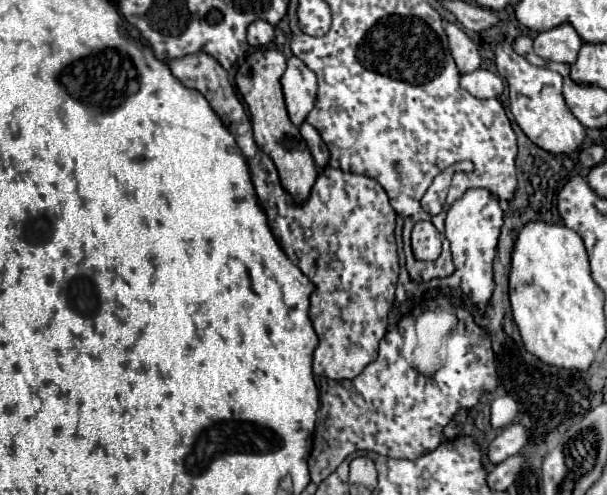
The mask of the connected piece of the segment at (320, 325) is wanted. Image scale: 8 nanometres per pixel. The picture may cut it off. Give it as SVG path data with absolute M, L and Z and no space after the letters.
M205 53L185 55L167 65L185 87L197 89L211 103L213 111L235 135L249 163L251 179L275 241L315 285L319 299L309 309L309 317L319 335L313 373L337 381L355 379L377 359L379 341L387 331L387 317L395 301L393 287L397 283L399 263L393 231L397 215L389 205L385 189L371 177L325 167L311 189L309 201L301 207L295 205L281 187L273 161L255 145L251 121L227 79L227 71Z

